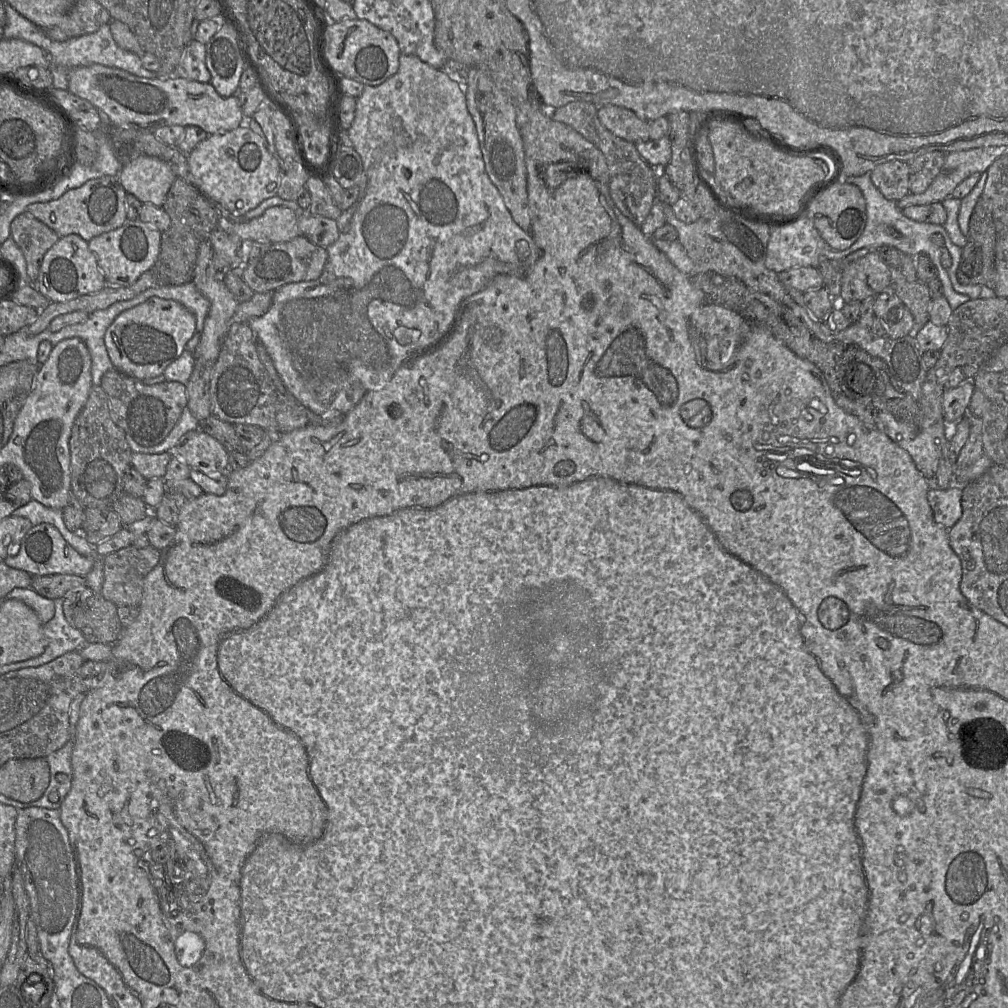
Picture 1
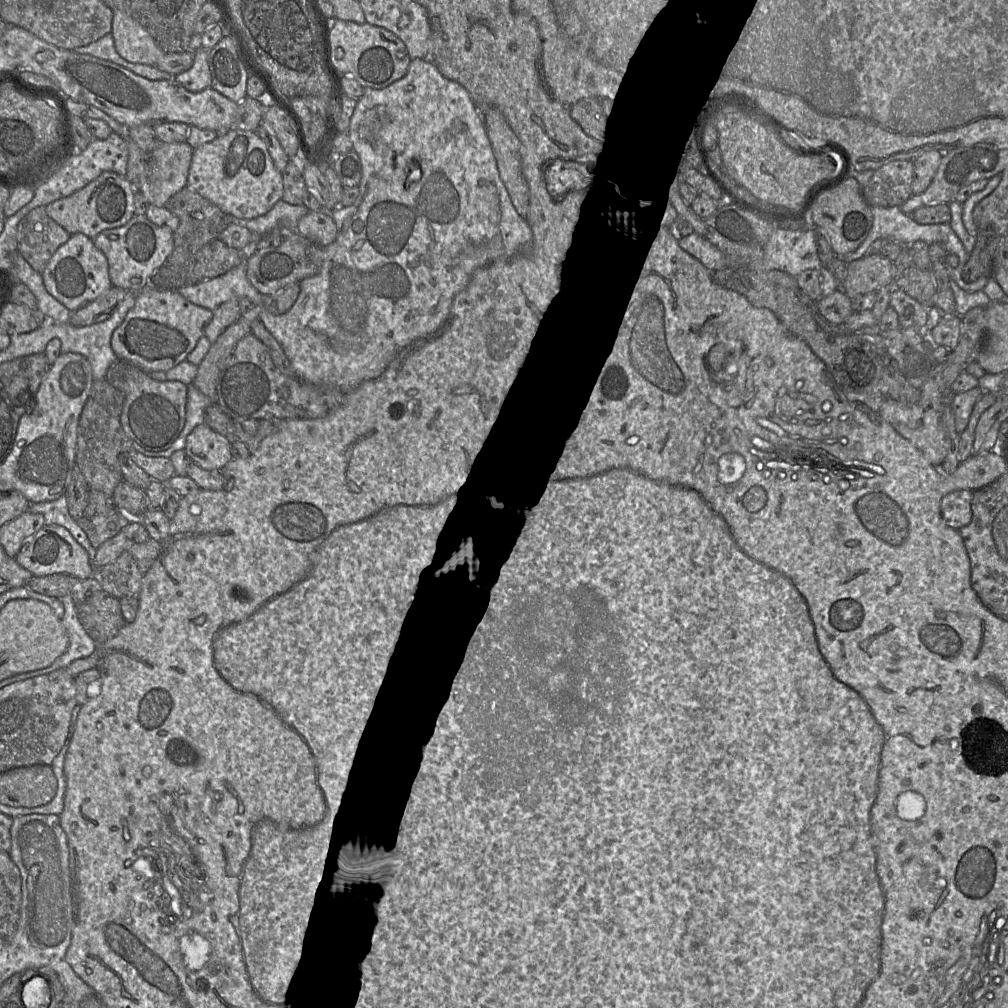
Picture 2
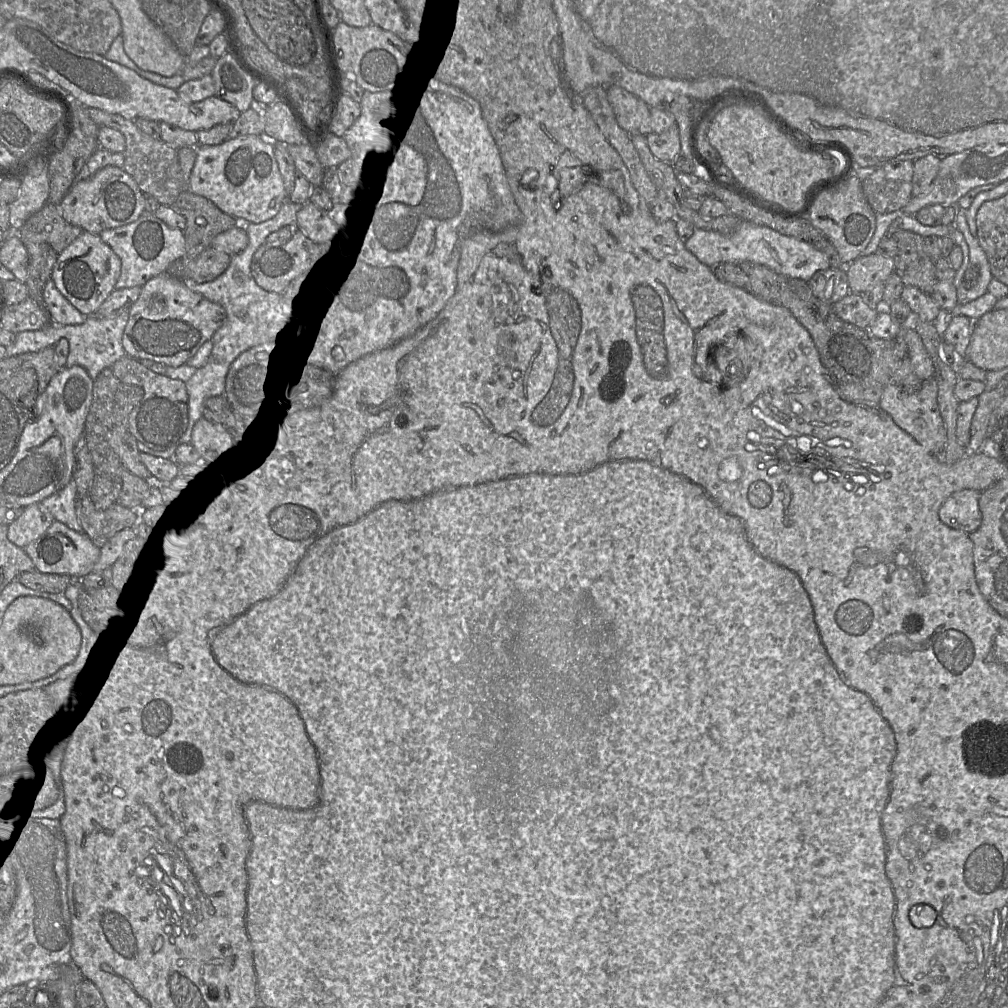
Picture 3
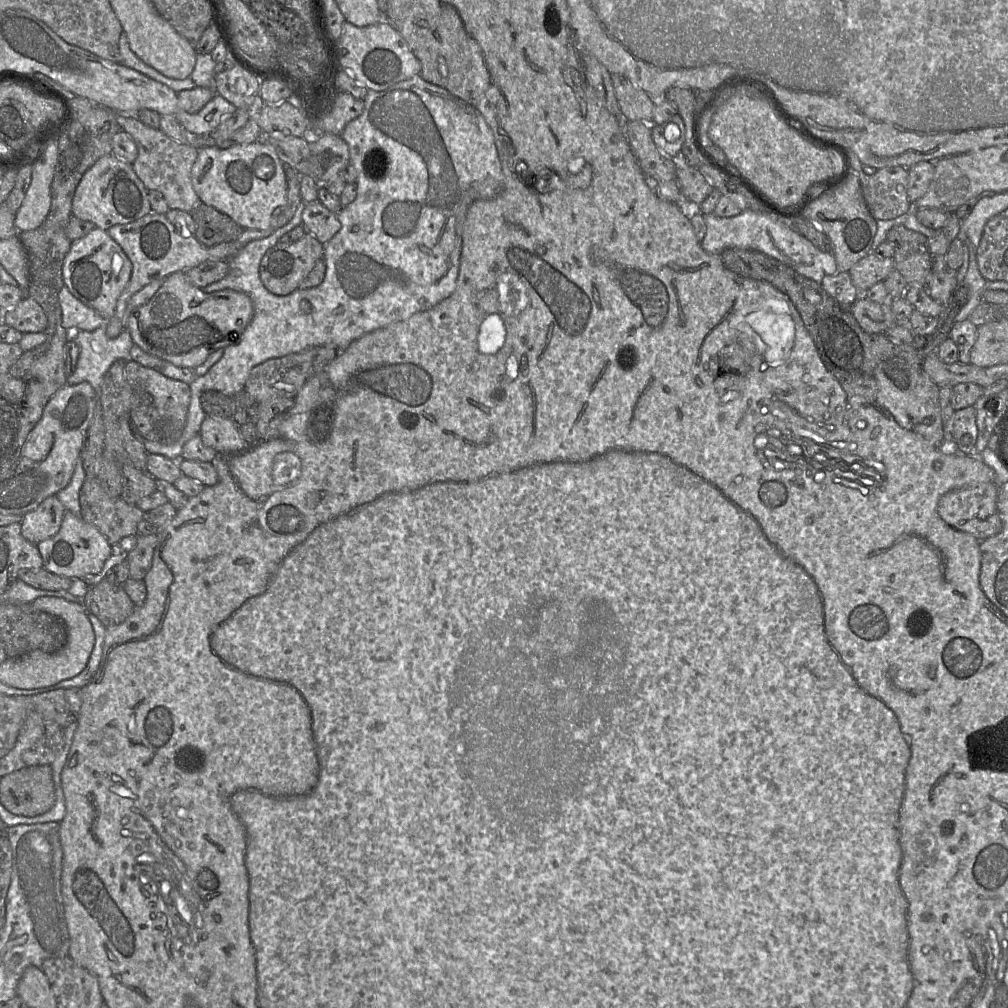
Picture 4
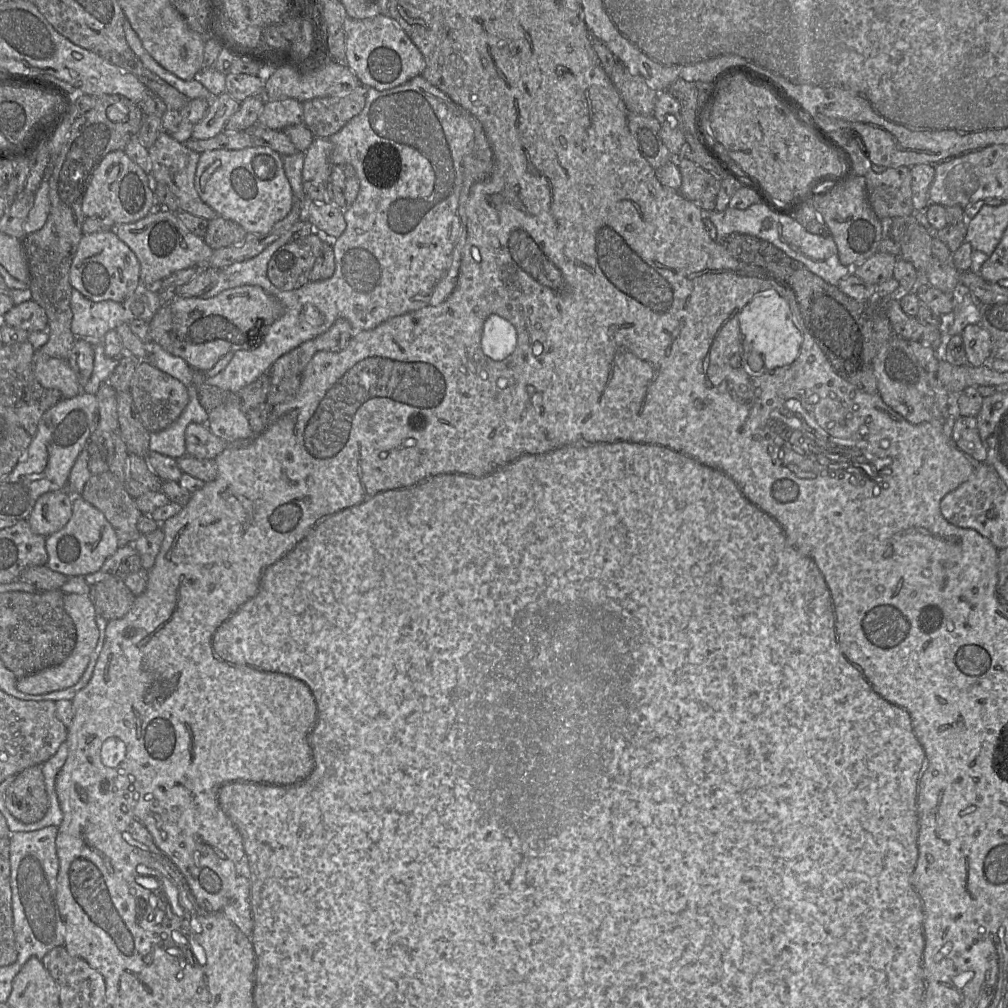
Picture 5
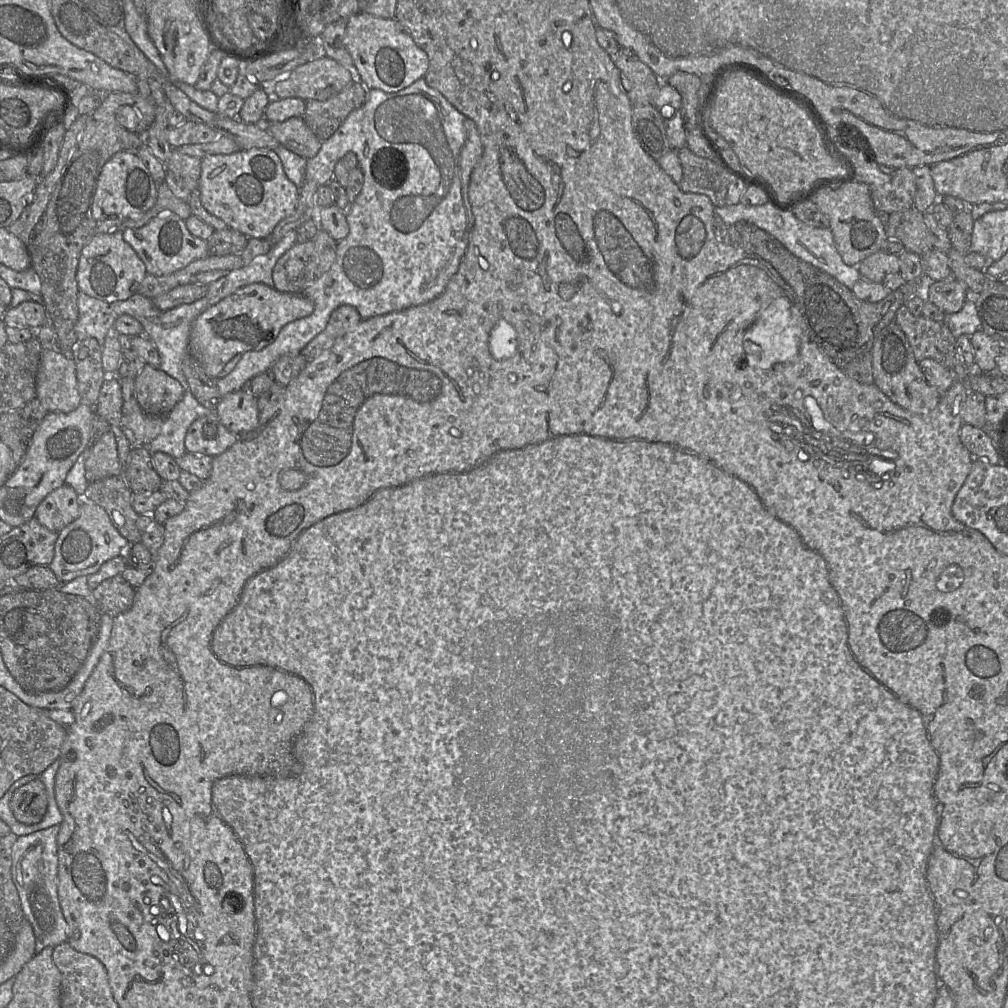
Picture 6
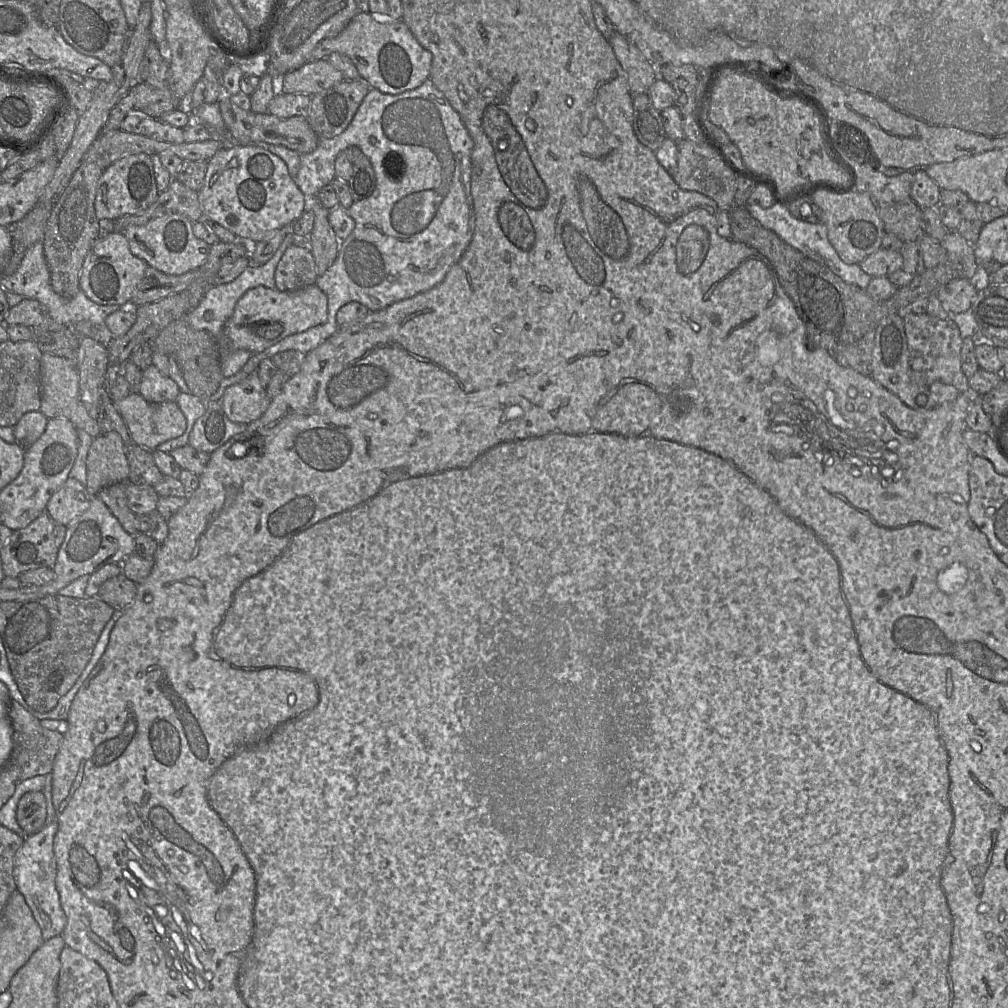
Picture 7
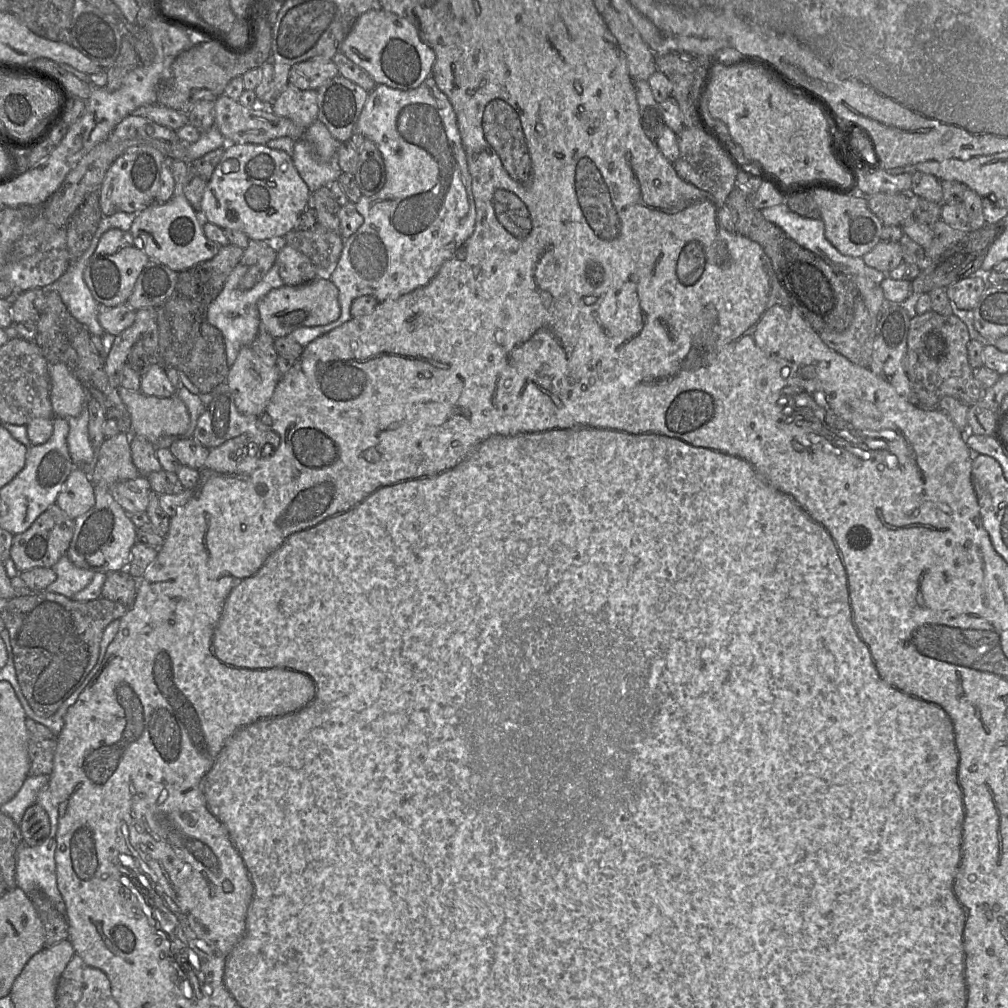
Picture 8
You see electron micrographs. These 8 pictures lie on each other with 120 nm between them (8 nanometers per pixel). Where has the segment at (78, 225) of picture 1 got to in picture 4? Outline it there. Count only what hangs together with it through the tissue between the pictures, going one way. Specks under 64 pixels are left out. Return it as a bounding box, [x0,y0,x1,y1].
[72,154,150,230]

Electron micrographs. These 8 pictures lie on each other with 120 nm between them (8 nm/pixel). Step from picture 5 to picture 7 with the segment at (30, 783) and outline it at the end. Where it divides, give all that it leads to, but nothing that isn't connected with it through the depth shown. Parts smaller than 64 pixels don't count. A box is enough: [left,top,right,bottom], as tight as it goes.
[16,791,47,835]

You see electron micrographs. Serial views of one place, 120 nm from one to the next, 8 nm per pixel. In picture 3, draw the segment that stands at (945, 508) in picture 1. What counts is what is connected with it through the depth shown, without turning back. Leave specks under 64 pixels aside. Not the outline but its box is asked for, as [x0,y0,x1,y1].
[939,489,982,534]

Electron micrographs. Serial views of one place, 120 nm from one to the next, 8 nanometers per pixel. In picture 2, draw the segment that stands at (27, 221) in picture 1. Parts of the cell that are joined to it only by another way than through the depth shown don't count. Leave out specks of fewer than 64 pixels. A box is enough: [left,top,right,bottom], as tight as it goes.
[17,206,70,274]

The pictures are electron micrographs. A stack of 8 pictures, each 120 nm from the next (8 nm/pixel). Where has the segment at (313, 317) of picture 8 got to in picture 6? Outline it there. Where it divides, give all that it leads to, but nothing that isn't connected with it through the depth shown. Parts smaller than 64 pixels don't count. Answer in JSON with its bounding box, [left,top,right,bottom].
[189,283,313,379]

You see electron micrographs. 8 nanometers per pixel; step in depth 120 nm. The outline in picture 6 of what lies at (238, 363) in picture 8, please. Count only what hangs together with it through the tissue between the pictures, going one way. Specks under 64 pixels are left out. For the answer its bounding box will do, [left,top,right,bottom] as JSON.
[214,389,258,435]

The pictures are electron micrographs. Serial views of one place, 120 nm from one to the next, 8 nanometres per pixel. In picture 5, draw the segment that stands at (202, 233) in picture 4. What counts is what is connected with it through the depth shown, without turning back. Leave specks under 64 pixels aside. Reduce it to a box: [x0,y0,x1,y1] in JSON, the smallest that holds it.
[203,216,247,250]

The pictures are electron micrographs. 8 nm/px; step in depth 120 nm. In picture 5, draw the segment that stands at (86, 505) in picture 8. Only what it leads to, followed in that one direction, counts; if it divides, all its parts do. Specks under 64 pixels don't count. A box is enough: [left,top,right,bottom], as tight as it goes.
[27,489,73,537]

